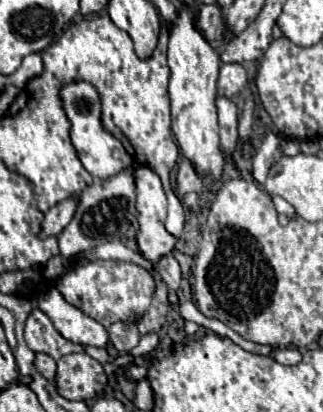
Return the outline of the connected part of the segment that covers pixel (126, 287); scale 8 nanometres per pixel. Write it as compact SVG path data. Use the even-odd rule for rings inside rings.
M95 260L87 264L73 266L67 274L57 282L57 290L65 296L65 300L77 306L87 316L101 322L109 328L115 322L137 322L149 308L151 296L155 292L155 278L149 270L119 260Z

